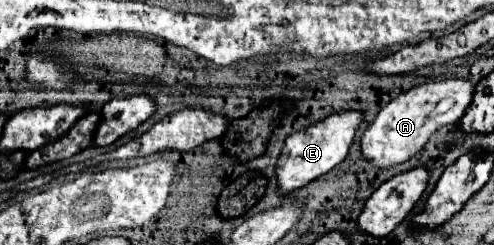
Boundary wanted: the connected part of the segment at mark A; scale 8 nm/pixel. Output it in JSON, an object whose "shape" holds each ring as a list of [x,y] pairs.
{"shape":[[[445,78],[415,86],[381,108],[381,112],[361,138],[361,152],[379,168],[391,168],[393,164],[401,164],[409,160],[415,152],[419,152],[437,128],[461,120],[471,100],[473,84],[465,78]]]}

